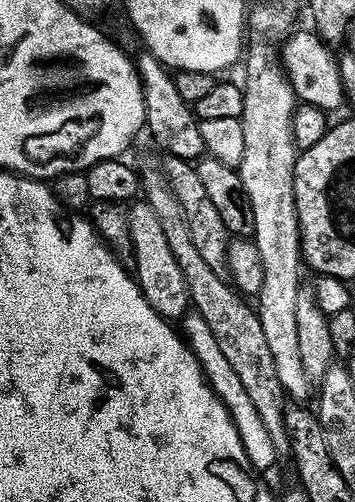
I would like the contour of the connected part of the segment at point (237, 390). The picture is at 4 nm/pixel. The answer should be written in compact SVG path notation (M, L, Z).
M192 311L183 318L182 324L184 324L184 329L182 328L183 336L192 349L193 355L198 359L210 387L230 411L230 415L234 419L234 427L238 427L242 447L246 447L246 455L250 459L252 468L257 471L270 468L278 460L274 442L270 439L270 431L266 431L266 423L262 423L262 415L258 415L254 403L250 403L250 395L246 395L246 387L242 387L242 379L238 379L234 367L226 360L226 354L219 349L206 319L202 319L202 315Z

